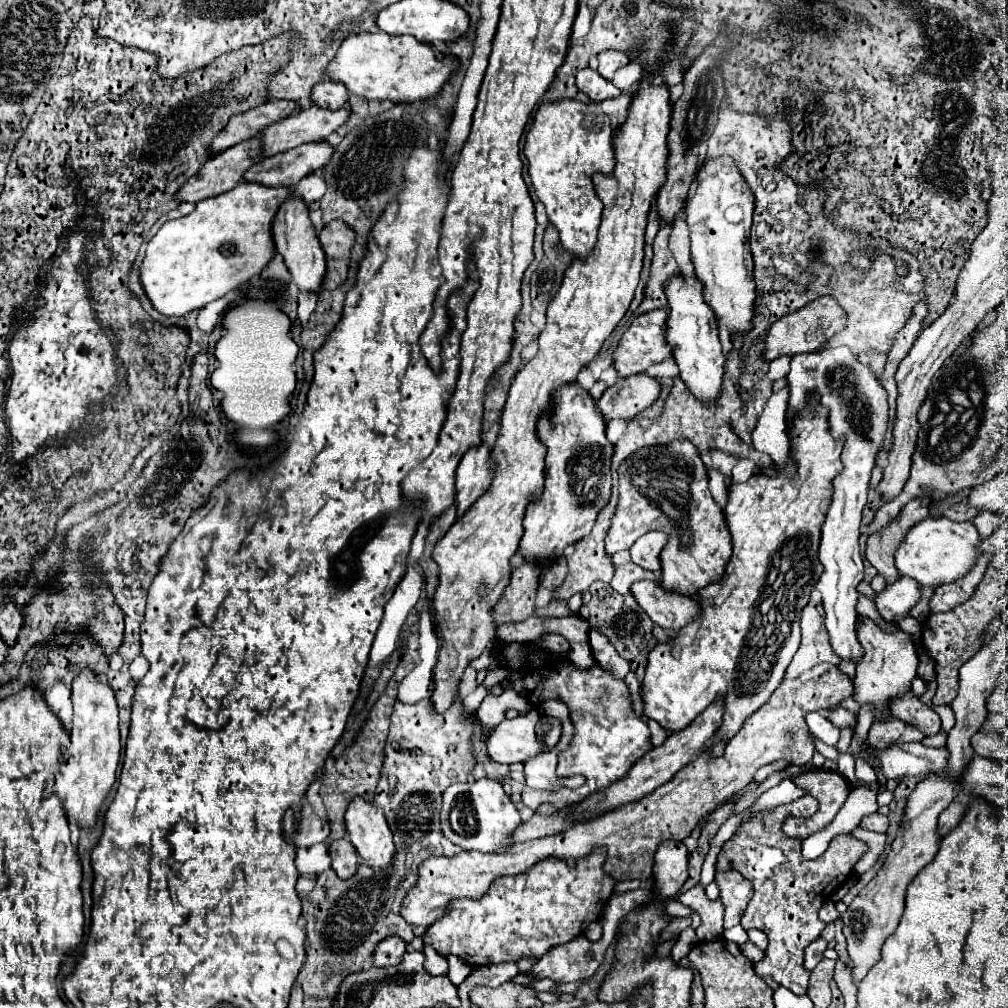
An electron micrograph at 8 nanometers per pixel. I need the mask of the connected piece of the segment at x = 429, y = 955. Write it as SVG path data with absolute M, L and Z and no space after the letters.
M425 946L425 968L427 968L427 972L429 974L435 974L435 976L447 976L447 970L449 970L449 966L447 966L447 962L443 960L443 956L439 956L435 950L433 950L433 946Z

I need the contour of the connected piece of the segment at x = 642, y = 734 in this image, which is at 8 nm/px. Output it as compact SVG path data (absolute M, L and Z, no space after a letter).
M545 658L545 664L541 668L547 678L533 692L529 692L529 702L533 706L539 706L549 698L563 700L569 706L569 718L575 726L575 738L571 740L569 750L559 754L557 776L569 778L573 774L581 774L585 776L585 784L579 788L561 786L559 790L533 790L525 786L523 802L533 812L537 812L543 804L551 804L553 808L569 808L583 802L585 798L589 798L589 794L621 780L641 756L653 750L647 722L633 714L629 692L623 680L611 676L601 666L579 670L575 664L569 664L569 660L561 658Z

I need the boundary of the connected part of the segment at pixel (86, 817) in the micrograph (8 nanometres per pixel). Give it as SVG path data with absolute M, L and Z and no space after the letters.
M83 670L73 680L73 730L69 744L69 760L55 782L55 794L65 806L69 824L81 830L89 830L97 824L97 814L115 784L115 770L121 754L119 744L119 714L113 690L109 684L95 680L95 674Z

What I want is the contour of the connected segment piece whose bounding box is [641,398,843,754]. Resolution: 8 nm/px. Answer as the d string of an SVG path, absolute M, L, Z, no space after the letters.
M809 398L809 406L793 420L789 440L791 458L797 462L797 478L789 478L781 468L777 468L775 476L757 474L743 484L729 486L729 504L725 508L725 518L733 538L733 554L725 576L719 584L709 584L697 594L701 602L701 616L687 624L673 638L673 642L657 644L653 652L649 652L645 680L641 684L645 716L657 720L663 728L669 730L685 728L715 698L725 698L723 724L717 732L717 738L711 742L713 754L723 754L725 740L735 736L745 718L751 716L761 704L765 704L779 686L785 668L799 648L801 610L809 602L811 588L823 574L823 566L817 558L823 522L819 504L831 496L831 482L839 474L839 468L843 468L843 442L833 442L827 424L827 408L823 408L817 398Z

